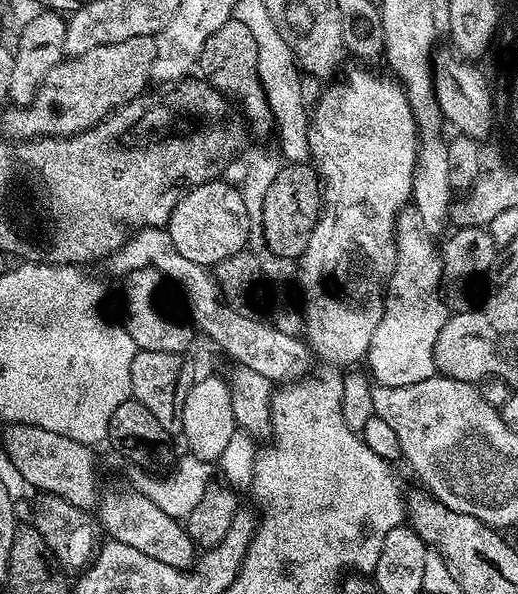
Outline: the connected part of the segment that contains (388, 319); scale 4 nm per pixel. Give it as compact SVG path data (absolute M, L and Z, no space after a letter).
M400 213L396 217L396 263L384 294L384 315L378 320L366 355L366 363L372 369L371 377L376 377L379 385L405 386L437 377L434 344L450 317L440 290L443 278L444 265L437 239L426 234L418 214Z

